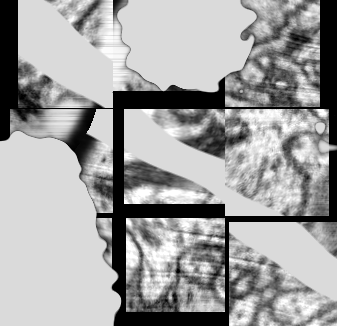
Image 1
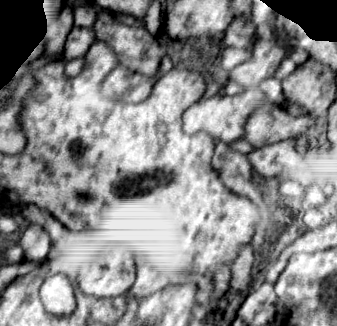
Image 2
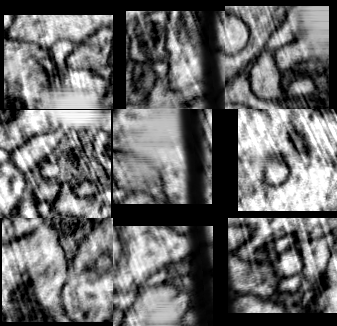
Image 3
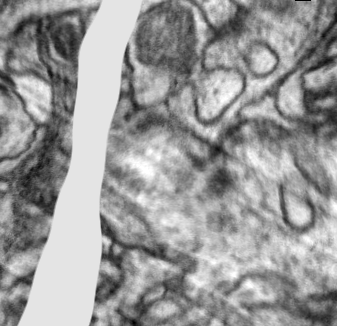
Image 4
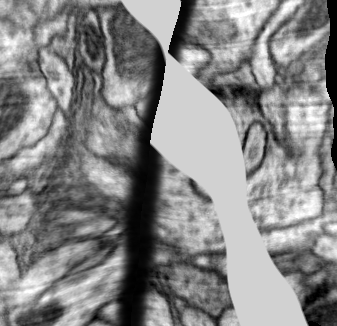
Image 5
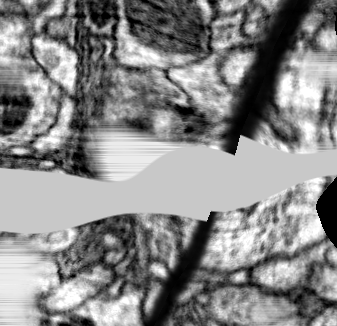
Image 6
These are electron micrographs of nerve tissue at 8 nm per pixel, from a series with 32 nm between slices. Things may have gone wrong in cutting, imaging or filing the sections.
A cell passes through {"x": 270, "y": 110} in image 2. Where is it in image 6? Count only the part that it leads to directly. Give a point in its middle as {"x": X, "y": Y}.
{"x": 90, "y": 280}

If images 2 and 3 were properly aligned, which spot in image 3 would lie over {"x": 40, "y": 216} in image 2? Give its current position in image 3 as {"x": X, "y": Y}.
{"x": 267, "y": 107}

